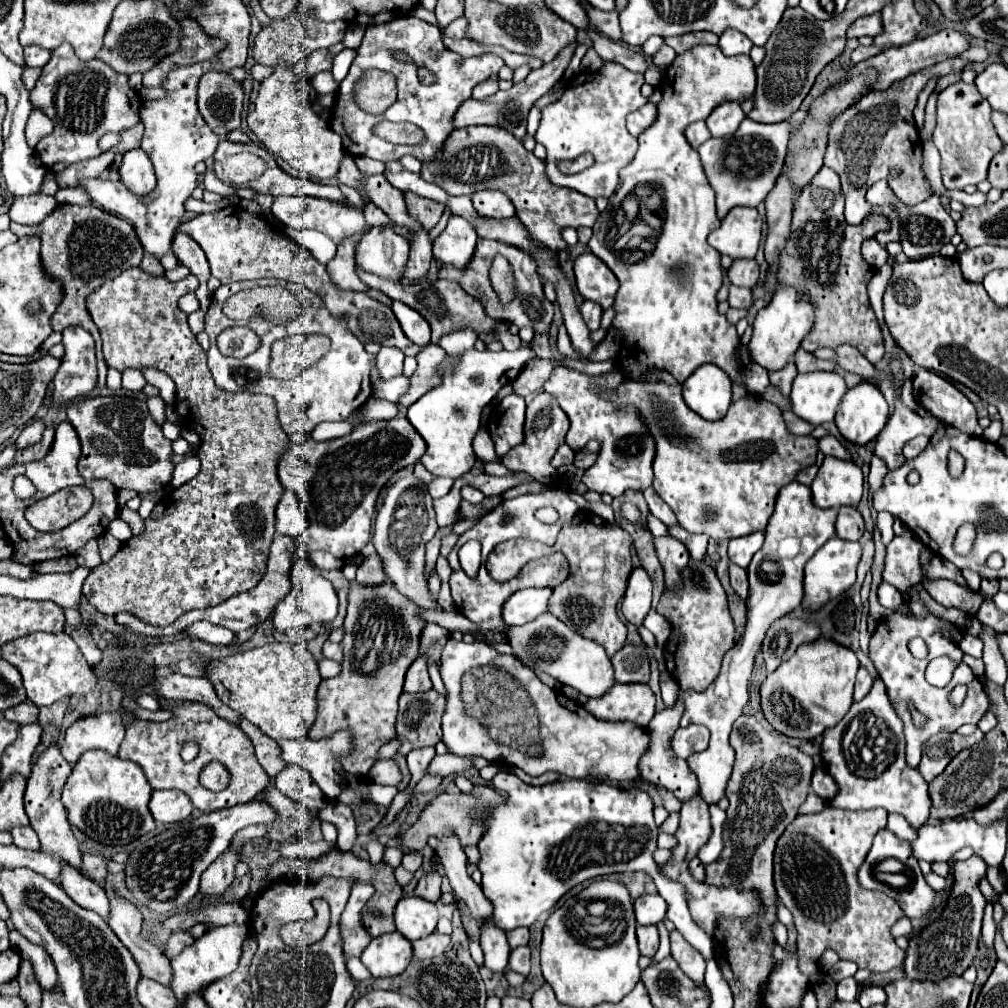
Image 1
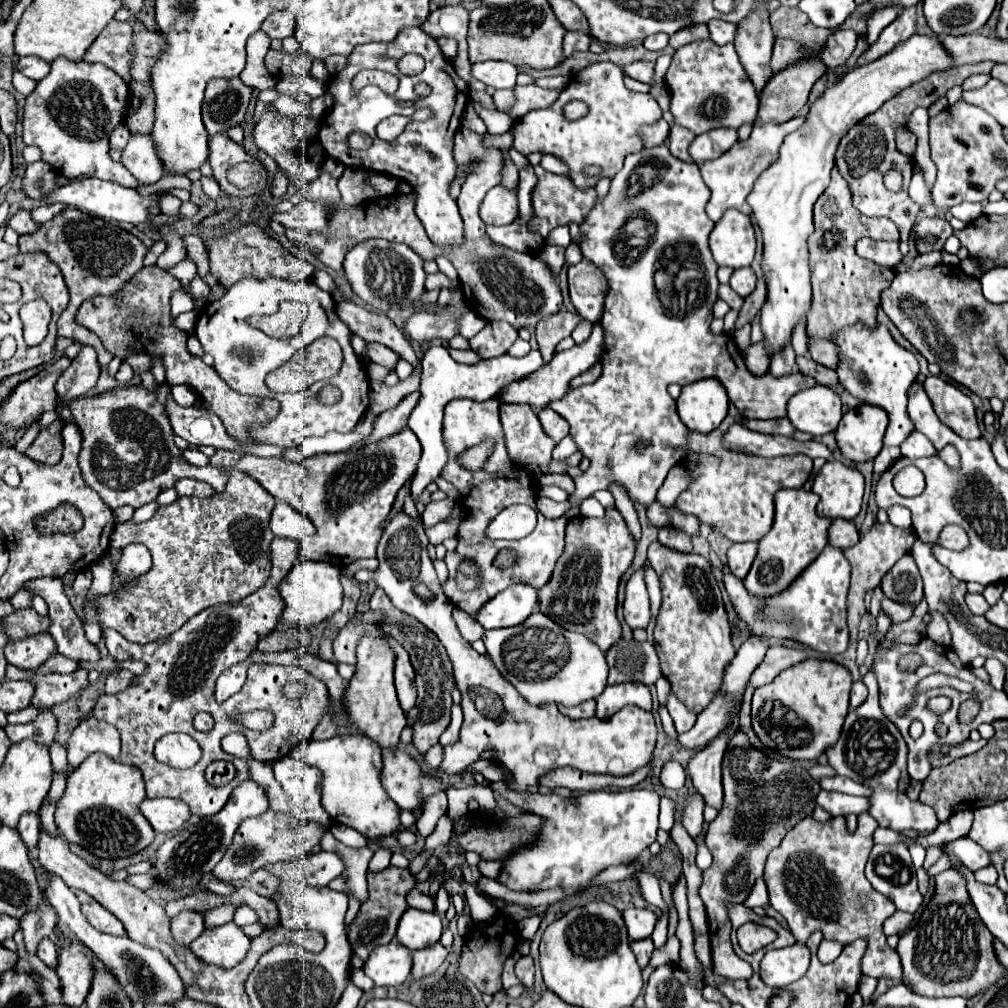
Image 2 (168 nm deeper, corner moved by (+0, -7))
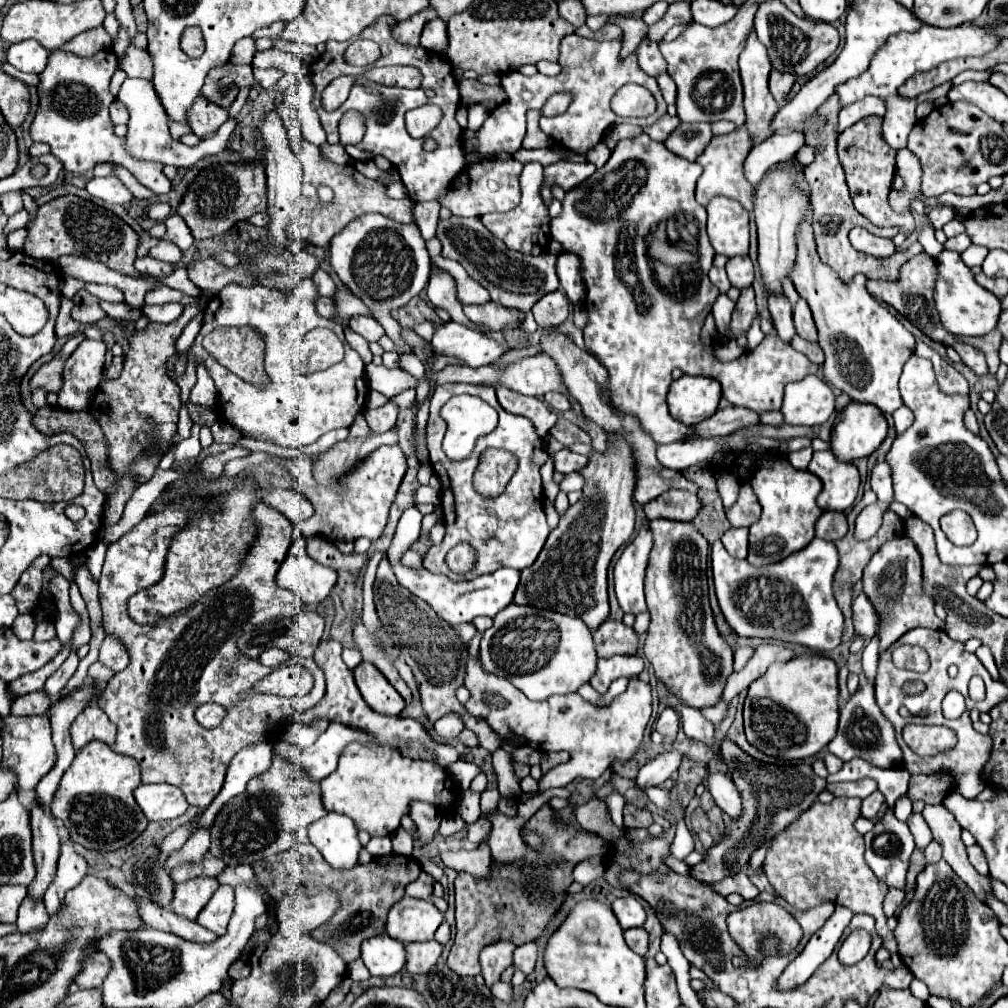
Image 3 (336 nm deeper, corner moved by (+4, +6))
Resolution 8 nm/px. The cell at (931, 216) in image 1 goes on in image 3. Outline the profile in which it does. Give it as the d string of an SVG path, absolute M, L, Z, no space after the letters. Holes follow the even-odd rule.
M937 205L927 215L929 215L929 221L933 223L933 227L941 229L945 223L949 223L955 217L955 209L953 207L945 207L945 205Z

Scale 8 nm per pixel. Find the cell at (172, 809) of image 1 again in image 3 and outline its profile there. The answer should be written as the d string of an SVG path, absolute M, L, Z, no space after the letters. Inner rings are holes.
M145 785L135 789L135 801L149 821L167 821L183 815L187 811L185 795L175 785Z

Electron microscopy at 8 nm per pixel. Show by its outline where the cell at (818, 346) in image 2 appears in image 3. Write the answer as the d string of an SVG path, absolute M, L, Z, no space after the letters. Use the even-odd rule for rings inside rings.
M799 299L799 303L795 305L795 311L793 311L793 319L795 319L795 329L797 329L797 335L811 341L811 343L817 343L817 327L813 323L813 317L809 313L809 307L805 305L803 299Z

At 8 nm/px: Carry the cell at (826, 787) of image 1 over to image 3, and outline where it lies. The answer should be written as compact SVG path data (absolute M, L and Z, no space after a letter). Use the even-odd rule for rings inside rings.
M861 779L861 781L851 781L851 783L831 783L827 785L827 791L833 793L835 797L859 797L865 799L873 791L877 791L873 779Z

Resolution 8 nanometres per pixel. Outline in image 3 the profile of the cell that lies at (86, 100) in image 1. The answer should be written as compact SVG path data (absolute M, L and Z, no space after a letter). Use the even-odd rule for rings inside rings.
M63 49L51 51L45 71L39 75L39 109L29 127L29 135L33 141L49 143L51 153L69 173L85 173L103 161L113 161L129 169L133 177L147 189L155 191L157 195L165 195L171 191L171 181L163 175L163 165L131 159L123 151L123 139L113 133L109 105L115 101L115 97L109 91L109 81L115 67L117 57L109 49L99 51L93 57L79 57Z

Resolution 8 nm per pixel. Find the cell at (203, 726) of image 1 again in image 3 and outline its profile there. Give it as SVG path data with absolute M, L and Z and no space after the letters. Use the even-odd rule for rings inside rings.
M187 497L185 501L181 501L181 507L169 507L167 511L163 511L163 515L145 517L139 525L135 525L119 541L115 541L107 547L105 565L103 565L103 573L99 579L103 627L105 627L107 635L117 635L117 639L127 649L131 661L123 671L115 673L105 683L105 687L97 693L95 705L99 709L103 709L107 713L107 717L117 725L117 739L115 739L113 749L121 755L133 757L141 765L141 781L143 783L171 783L185 793L189 805L205 809L215 799L215 795L221 791L225 771L227 771L227 765L233 759L233 755L245 747L261 743L263 739L281 741L283 735L279 735L279 733L287 731L287 727L293 723L293 715L297 711L307 711L321 701L321 697L325 695L325 675L313 659L289 657L285 661L285 665L291 665L291 663L303 665L315 677L315 689L311 689L311 693L307 693L305 697L287 699L287 697L275 697L275 695L263 695L263 693L251 691L255 687L255 683L261 681L263 677L267 677L273 669L265 667L259 659L251 659L251 657L243 655L241 649L237 647L237 639L241 637L241 633L245 633L251 627L275 621L277 617L295 615L301 605L301 601L295 593L281 589L275 583L275 573L279 571L279 565L283 563L287 549L291 545L293 523L289 519L283 519L283 515L279 515L279 511L271 511L271 507L267 507L265 503L259 503L253 511L259 533L257 533L247 557L243 559L245 563L241 563L239 573L231 581L227 581L223 587L217 587L217 589L205 593L187 611L189 617L169 617L169 619L161 619L155 625L137 625L129 619L129 615L125 611L125 601L129 599L129 595L151 586L151 583L157 583L157 579L163 576L167 543L171 541L171 535L175 531L179 531L177 527L183 527L183 523L187 523L187 513L183 511L183 505L191 507L191 499ZM207 701L219 703L227 711L225 723L217 725L215 729L203 729L193 717L193 711L197 709L197 705L207 703Z

